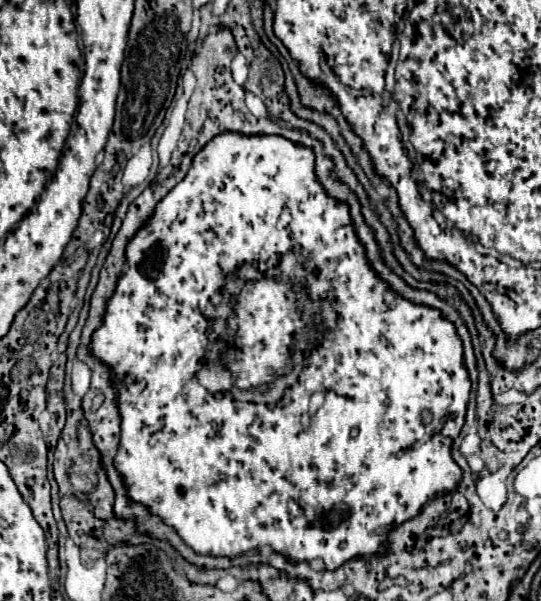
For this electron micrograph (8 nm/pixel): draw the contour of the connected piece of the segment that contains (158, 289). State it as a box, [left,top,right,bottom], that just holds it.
[89,131,471,571]

